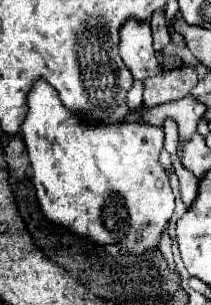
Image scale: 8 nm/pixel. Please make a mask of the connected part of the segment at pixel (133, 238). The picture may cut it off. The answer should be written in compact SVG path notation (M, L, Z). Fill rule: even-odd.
M45 79L35 81L27 97L27 105L29 113L23 123L23 141L27 145L33 169L33 185L43 215L51 223L67 227L73 235L89 237L97 245L115 243L127 255L143 255L145 251L155 249L175 209L175 197L171 193L169 177L159 161L159 151L165 139L163 129L141 123L119 123L119 125L83 123L79 117L63 109L59 95Z

